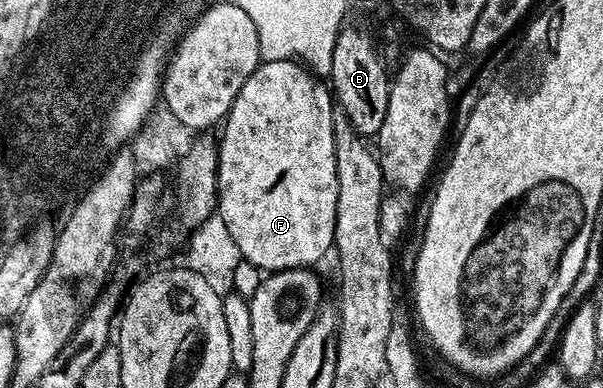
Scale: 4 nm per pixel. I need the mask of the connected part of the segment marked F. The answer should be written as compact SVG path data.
M295 59L290 60L264 60L254 70L254 74L250 74L250 78L246 78L246 82L242 86L242 90L238 90L238 98L234 98L232 108L228 112L226 119L223 121L224 137L220 136L218 140L219 156L217 158L217 190L219 192L218 213L226 222L226 227L230 232L234 243L238 246L241 257L249 260L252 265L260 269L261 273L281 272L282 270L290 270L291 268L312 268L323 258L324 255L331 253L334 248L336 238L336 207L338 206L338 174L336 173L336 159L334 158L334 126L332 125L332 113L334 111L334 96L330 91L329 85L323 79L317 78L303 63L297 62Z

